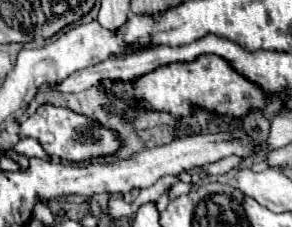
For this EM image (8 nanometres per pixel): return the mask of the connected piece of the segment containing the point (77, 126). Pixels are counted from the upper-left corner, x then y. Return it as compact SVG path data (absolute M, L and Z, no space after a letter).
M42 105L34 115L22 121L20 135L34 137L50 157L64 159L70 163L82 163L94 157L108 157L118 153L120 147L124 145L120 135L114 129L108 129L86 115L74 113L66 107L54 107L54 105Z

